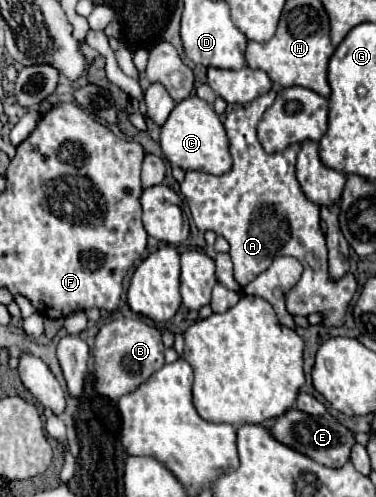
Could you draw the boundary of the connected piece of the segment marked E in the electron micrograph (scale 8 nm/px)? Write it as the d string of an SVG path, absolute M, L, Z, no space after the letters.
M296 409L286 411L284 417L280 417L274 423L272 433L274 433L274 437L278 437L278 441L290 445L292 449L296 449L300 453L306 453L310 459L314 459L326 467L332 467L332 469L338 469L344 463L348 463L350 451L356 445L356 437L352 435L352 431L346 425L342 425L340 421L336 421L334 417L330 417L330 415L314 417L314 415L296 411Z

